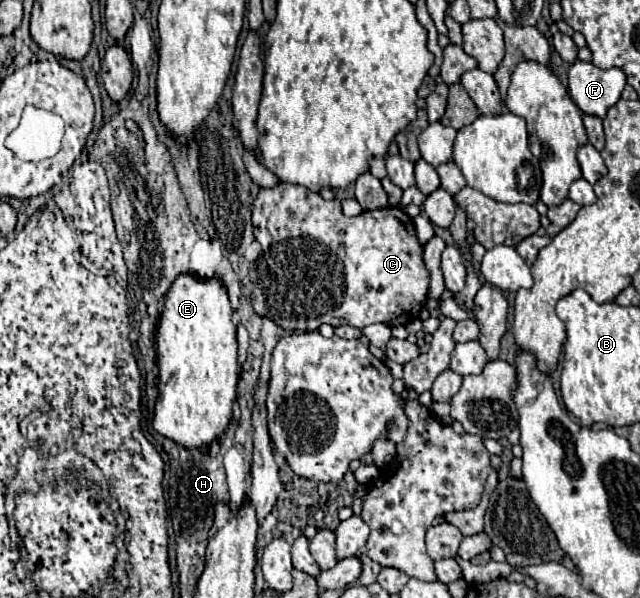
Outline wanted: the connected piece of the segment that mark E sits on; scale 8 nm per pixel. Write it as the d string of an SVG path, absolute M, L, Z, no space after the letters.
M181 275L167 291L157 331L159 397L153 427L185 449L205 449L227 431L237 399L237 339L225 287L217 279Z

